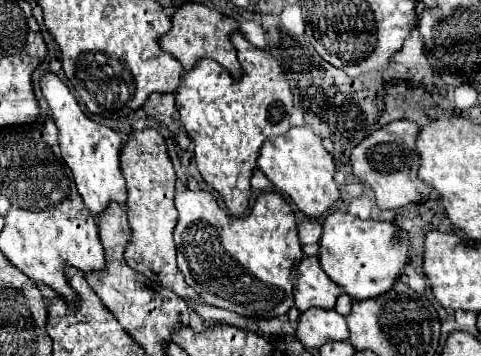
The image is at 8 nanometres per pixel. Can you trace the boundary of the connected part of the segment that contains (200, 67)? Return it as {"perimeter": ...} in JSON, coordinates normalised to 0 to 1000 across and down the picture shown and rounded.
{"perimeter":[[[484,90],[480,118],[505,191],[501,219],[489,225],[443,169],[414,169],[393,202],[380,202],[364,292],[380,360],[405,399],[405,449],[422,506],[459,545],[484,607],[501,607],[518,573],[518,506],[534,472],[530,449],[543,404],[559,382],[593,376],[605,354],[601,320],[609,309],[609,264],[580,174],[559,140],[526,129],[501,90]]]}

